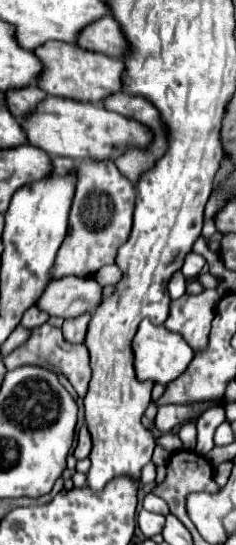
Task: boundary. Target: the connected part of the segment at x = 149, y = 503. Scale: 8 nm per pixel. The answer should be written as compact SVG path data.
M148 493L144 497L144 509L146 511L152 511L152 513L160 513L160 515L168 515L168 505L166 501L162 501L162 497L154 495L154 493Z

